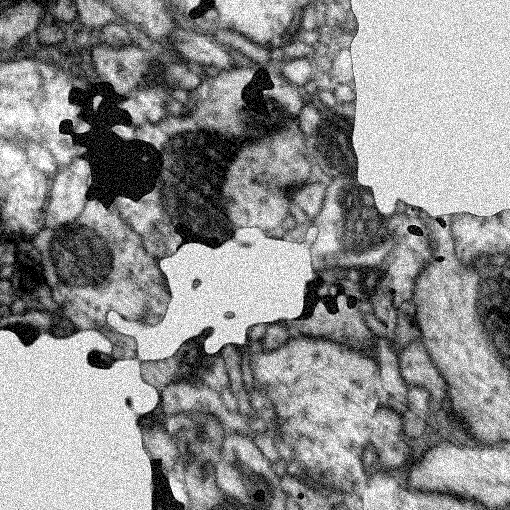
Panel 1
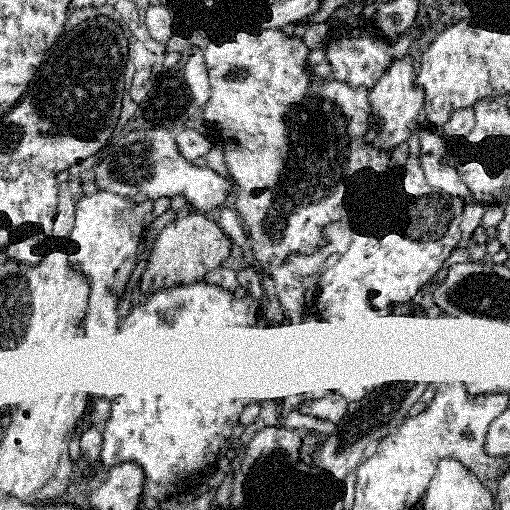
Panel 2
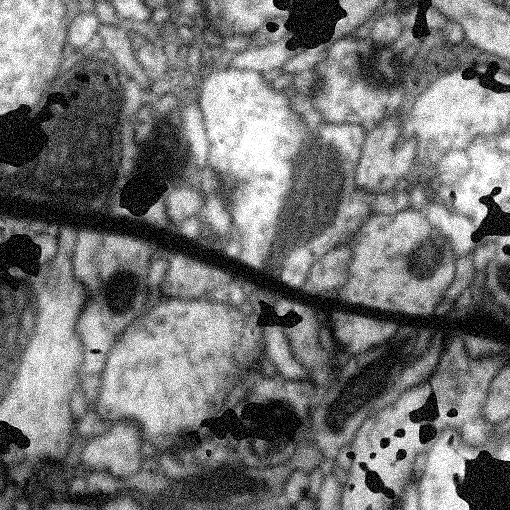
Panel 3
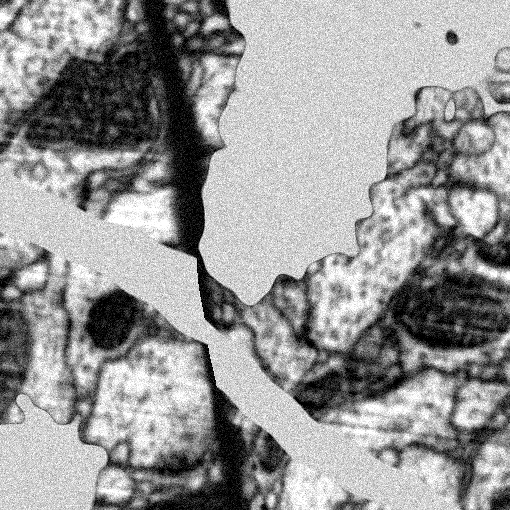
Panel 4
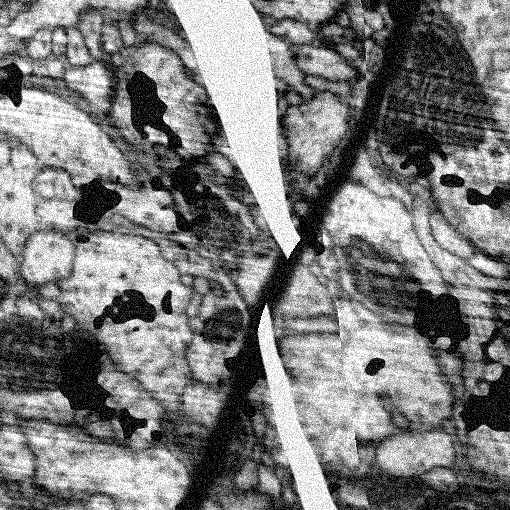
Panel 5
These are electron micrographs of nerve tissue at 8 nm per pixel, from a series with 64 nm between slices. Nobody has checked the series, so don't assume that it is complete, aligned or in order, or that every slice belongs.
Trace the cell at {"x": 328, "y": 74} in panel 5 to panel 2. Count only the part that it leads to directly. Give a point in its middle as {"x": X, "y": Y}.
{"x": 302, "y": 3}

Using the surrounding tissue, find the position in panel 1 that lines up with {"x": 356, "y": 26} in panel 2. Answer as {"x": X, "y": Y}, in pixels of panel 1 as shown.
{"x": 150, "y": 70}

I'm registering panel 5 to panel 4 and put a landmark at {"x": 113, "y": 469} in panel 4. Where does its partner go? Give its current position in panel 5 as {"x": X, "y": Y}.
{"x": 406, "y": 433}

